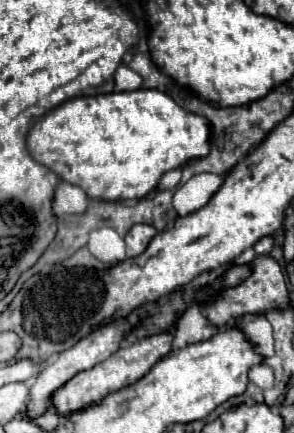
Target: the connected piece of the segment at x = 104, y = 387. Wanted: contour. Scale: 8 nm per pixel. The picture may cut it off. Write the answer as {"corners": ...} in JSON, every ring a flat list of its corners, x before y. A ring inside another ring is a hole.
{"corners":[[157,333,151,337,147,335,141,341,121,345,109,359,97,363,95,367,91,367,87,371,81,371,73,379,69,379,63,387,59,387,59,391,55,391,55,395,51,395,51,409,57,415,69,415,69,413,87,409,87,405,91,405,91,403,101,403,107,395,137,383,171,349,171,339,173,339,173,335,169,335,169,333]]}

